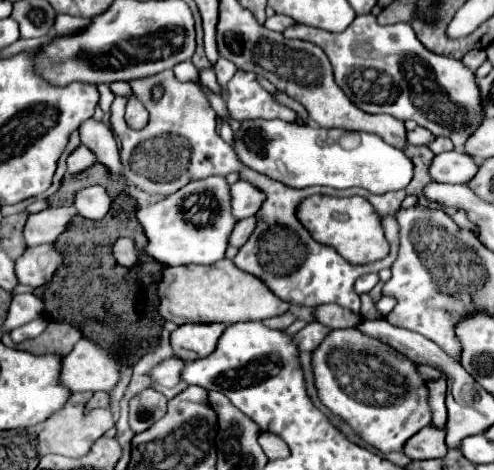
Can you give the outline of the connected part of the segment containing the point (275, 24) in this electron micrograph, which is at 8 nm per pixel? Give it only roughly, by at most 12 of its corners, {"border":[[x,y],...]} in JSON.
{"border":[[272,15],[266,27],[272,31],[284,31],[296,21],[286,15]]}

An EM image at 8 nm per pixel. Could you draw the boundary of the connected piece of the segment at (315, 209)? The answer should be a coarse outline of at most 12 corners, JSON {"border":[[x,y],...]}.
{"border":[[310,195],[296,217],[314,241],[360,251],[372,239],[364,197]]}

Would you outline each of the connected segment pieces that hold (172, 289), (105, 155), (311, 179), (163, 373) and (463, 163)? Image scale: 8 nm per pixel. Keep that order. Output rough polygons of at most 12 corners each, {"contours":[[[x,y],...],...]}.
{"contours":[[[230,259],[166,267],[176,325],[264,321],[290,303]],[[88,119],[78,127],[82,145],[120,177],[120,155],[112,129]],[[244,121],[246,167],[298,189],[404,189],[410,157],[374,133]],[[178,357],[166,359],[152,369],[152,379],[164,387],[182,381],[186,363]],[[460,151],[434,157],[438,183],[468,183],[478,161]]]}

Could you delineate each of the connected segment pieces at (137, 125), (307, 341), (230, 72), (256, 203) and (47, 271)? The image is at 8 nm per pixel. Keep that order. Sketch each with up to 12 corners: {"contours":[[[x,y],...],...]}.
{"contours":[[[134,97],[126,105],[126,123],[144,129],[148,111]],[[310,323],[296,333],[300,351],[314,351],[330,333],[322,323]],[[218,59],[214,73],[220,85],[226,85],[238,67],[224,59]],[[240,179],[232,185],[236,219],[256,215],[266,195]],[[54,245],[28,247],[16,259],[22,285],[48,283],[64,253]]]}

